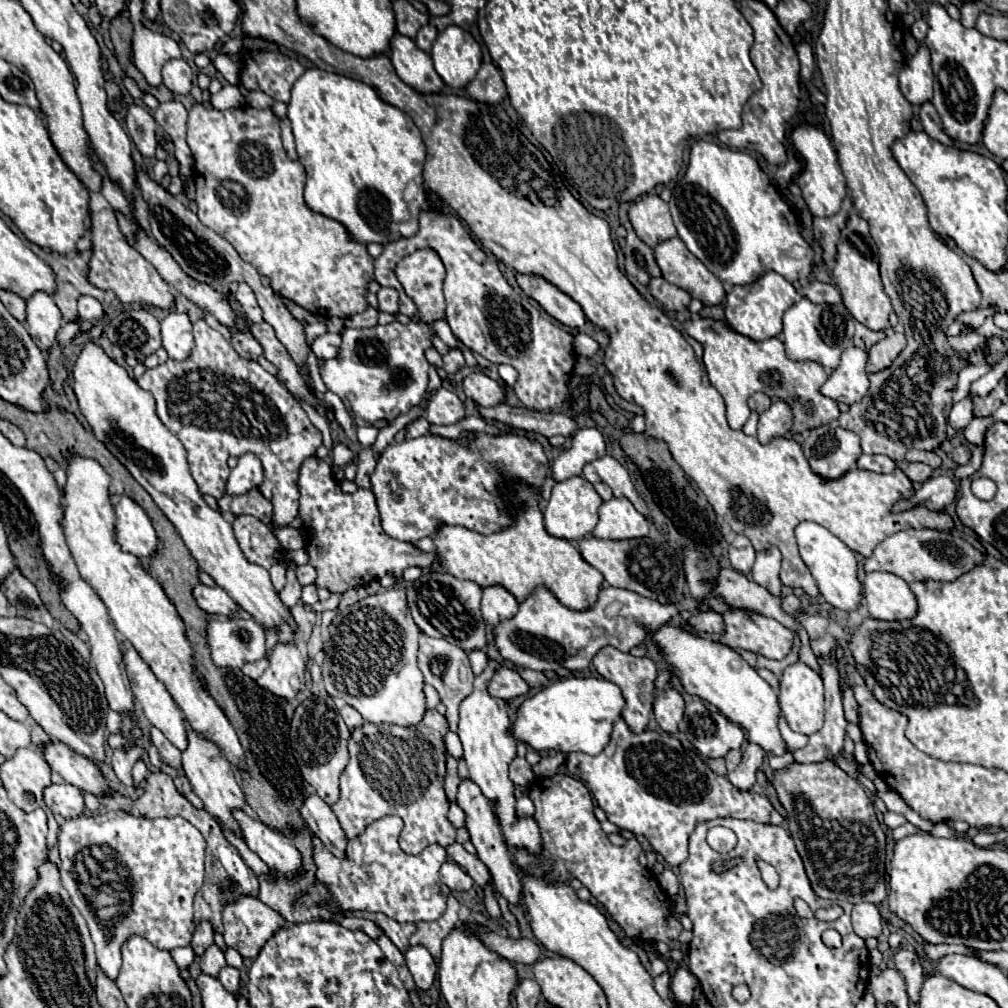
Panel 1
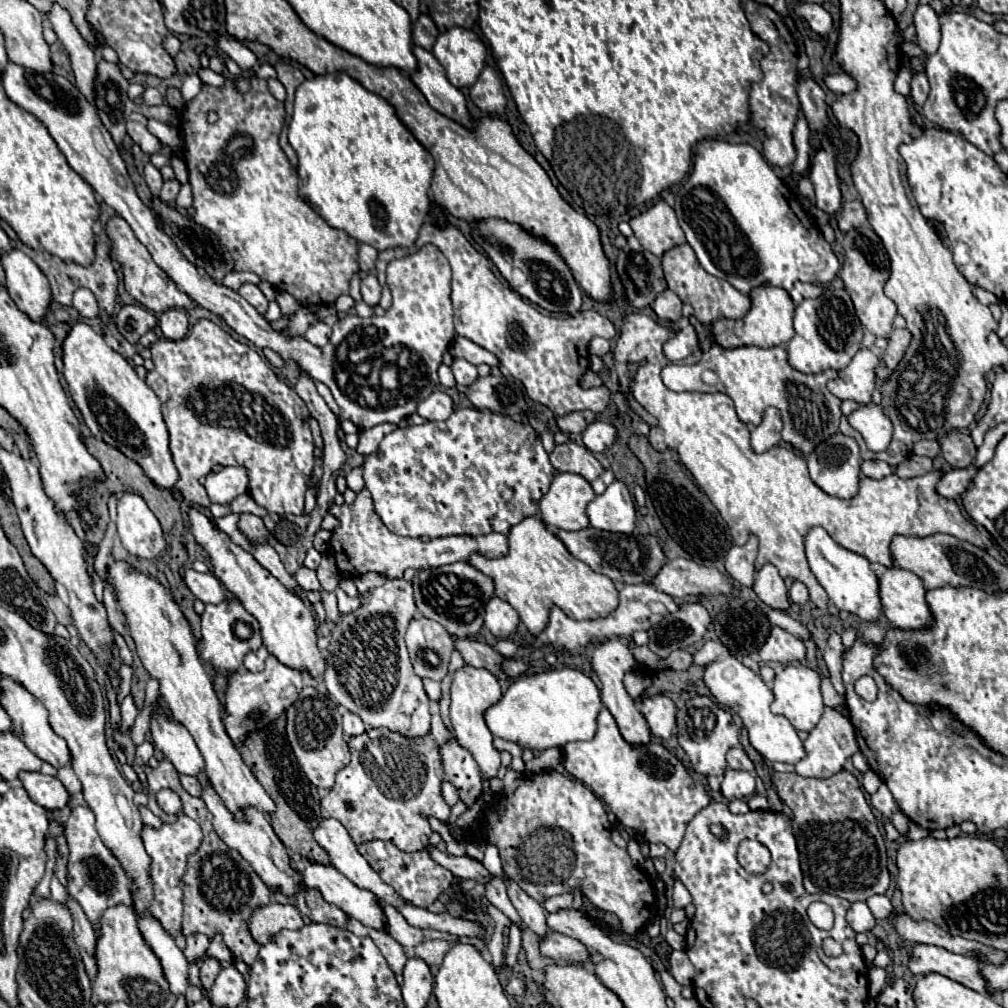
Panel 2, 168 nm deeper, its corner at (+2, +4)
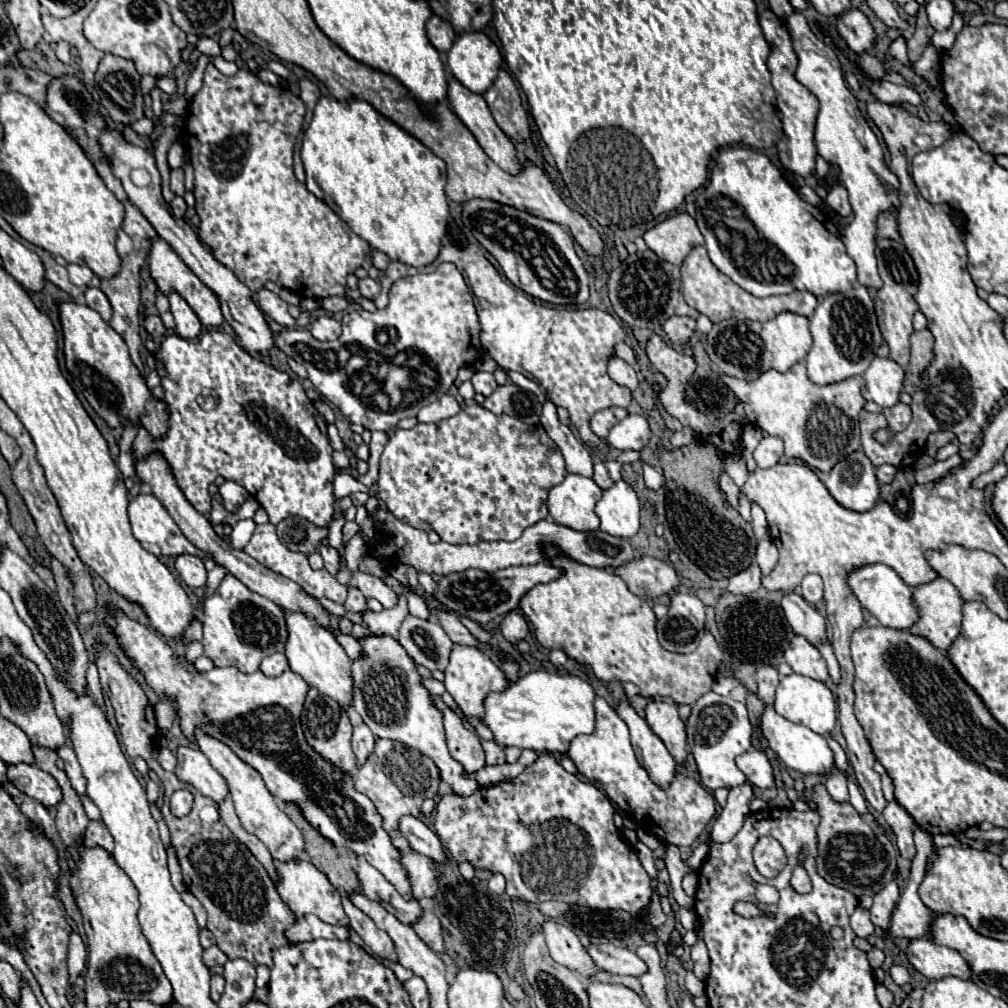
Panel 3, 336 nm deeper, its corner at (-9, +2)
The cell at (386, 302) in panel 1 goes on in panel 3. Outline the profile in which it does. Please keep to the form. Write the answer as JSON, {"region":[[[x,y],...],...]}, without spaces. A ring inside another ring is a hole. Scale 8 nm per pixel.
{"region":[[[369,276],[363,278],[363,280],[359,280],[357,288],[359,288],[361,296],[363,296],[363,298],[369,298],[369,300],[373,300],[373,298],[379,294],[379,290],[381,290],[381,286],[379,286],[375,280],[371,280]]]}

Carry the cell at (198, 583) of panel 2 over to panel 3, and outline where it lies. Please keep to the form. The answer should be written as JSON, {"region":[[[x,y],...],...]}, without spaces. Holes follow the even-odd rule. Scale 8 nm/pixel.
{"region":[[[181,554],[175,558],[175,572],[191,588],[203,588],[207,582],[207,570],[203,566],[203,560],[191,554]]]}

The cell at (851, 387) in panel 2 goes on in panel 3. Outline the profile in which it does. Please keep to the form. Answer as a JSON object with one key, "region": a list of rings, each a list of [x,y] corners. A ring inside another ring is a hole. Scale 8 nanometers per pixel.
{"region":[[[875,358],[867,372],[863,374],[865,386],[861,390],[863,398],[879,404],[881,408],[895,406],[899,402],[899,394],[903,390],[905,370],[893,362],[891,358]]]}

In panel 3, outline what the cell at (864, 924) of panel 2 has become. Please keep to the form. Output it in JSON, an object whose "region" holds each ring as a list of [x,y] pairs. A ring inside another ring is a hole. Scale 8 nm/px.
{"region":[[[857,906],[855,912],[853,912],[853,916],[851,916],[851,928],[853,928],[853,932],[855,932],[859,938],[871,936],[873,930],[875,930],[875,926],[873,926],[873,922],[871,922],[869,910]]]}

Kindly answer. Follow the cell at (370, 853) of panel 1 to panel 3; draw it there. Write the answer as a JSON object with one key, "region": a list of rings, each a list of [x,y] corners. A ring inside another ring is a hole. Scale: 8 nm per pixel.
{"region":[[[411,852],[407,856],[403,856],[401,864],[405,866],[411,886],[413,886],[413,894],[417,900],[421,898],[433,898],[433,894],[437,892],[437,868],[429,862],[429,858]]]}

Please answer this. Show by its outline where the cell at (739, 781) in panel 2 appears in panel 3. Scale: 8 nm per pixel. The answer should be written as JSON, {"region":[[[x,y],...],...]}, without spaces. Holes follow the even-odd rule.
{"region":[[[745,782],[745,786],[737,786],[729,792],[727,806],[723,808],[721,816],[715,820],[709,840],[711,842],[729,842],[743,826],[745,818],[749,816],[749,802],[753,798],[753,786]]]}

